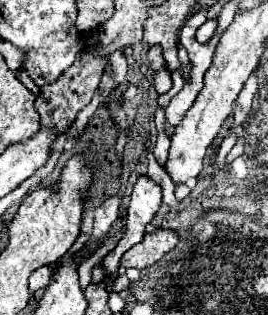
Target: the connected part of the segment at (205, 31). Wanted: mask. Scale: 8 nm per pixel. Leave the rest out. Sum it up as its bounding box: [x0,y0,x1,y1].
[196,17,218,43]

